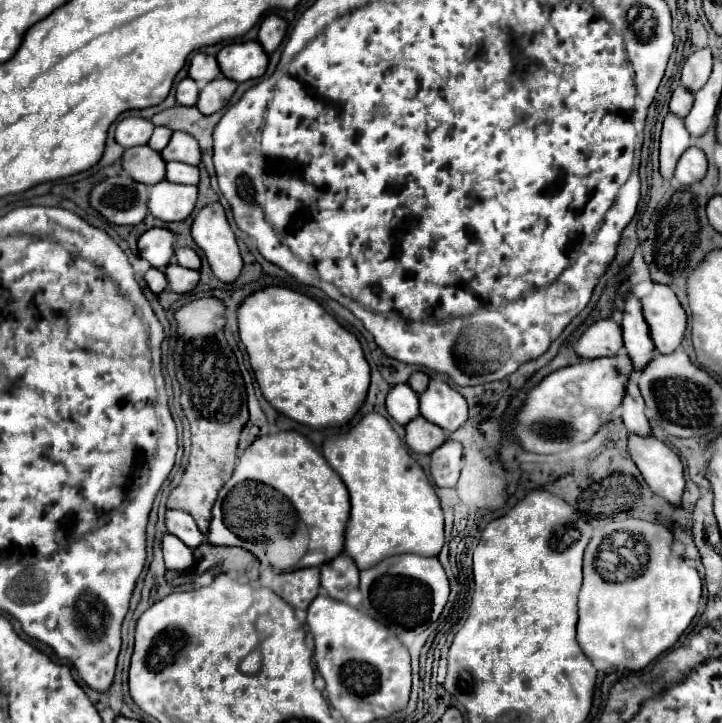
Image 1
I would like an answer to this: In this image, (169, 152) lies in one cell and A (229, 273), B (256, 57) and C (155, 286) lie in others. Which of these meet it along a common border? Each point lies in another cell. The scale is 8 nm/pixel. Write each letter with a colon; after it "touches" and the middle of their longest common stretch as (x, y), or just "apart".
A: apart
B: apart
C: apart

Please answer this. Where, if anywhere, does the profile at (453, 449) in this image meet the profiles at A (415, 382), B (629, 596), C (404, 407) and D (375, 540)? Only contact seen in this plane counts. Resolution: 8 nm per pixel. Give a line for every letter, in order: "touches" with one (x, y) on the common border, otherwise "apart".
A: apart
B: apart
C: apart
D: touches (432, 482)

